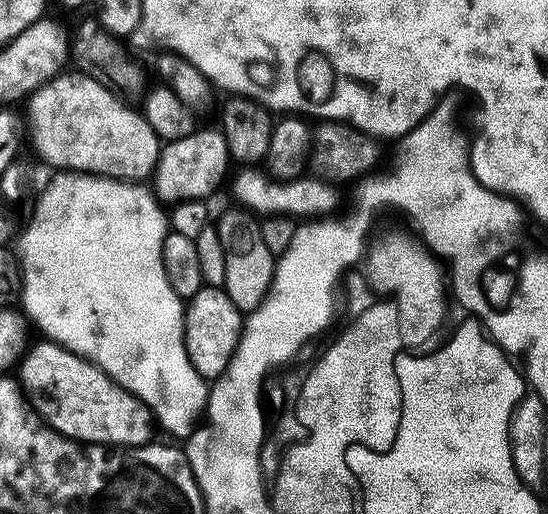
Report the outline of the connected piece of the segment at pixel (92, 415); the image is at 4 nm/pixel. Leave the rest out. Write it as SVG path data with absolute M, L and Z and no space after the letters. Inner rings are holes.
M41 340L38 346L30 345L19 363L19 382L28 405L32 407L42 423L59 431L63 436L82 444L100 444L106 448L128 448L144 446L155 431L155 419L147 407L131 392L127 392L115 380L111 380L95 364L86 358L64 350L57 343Z

